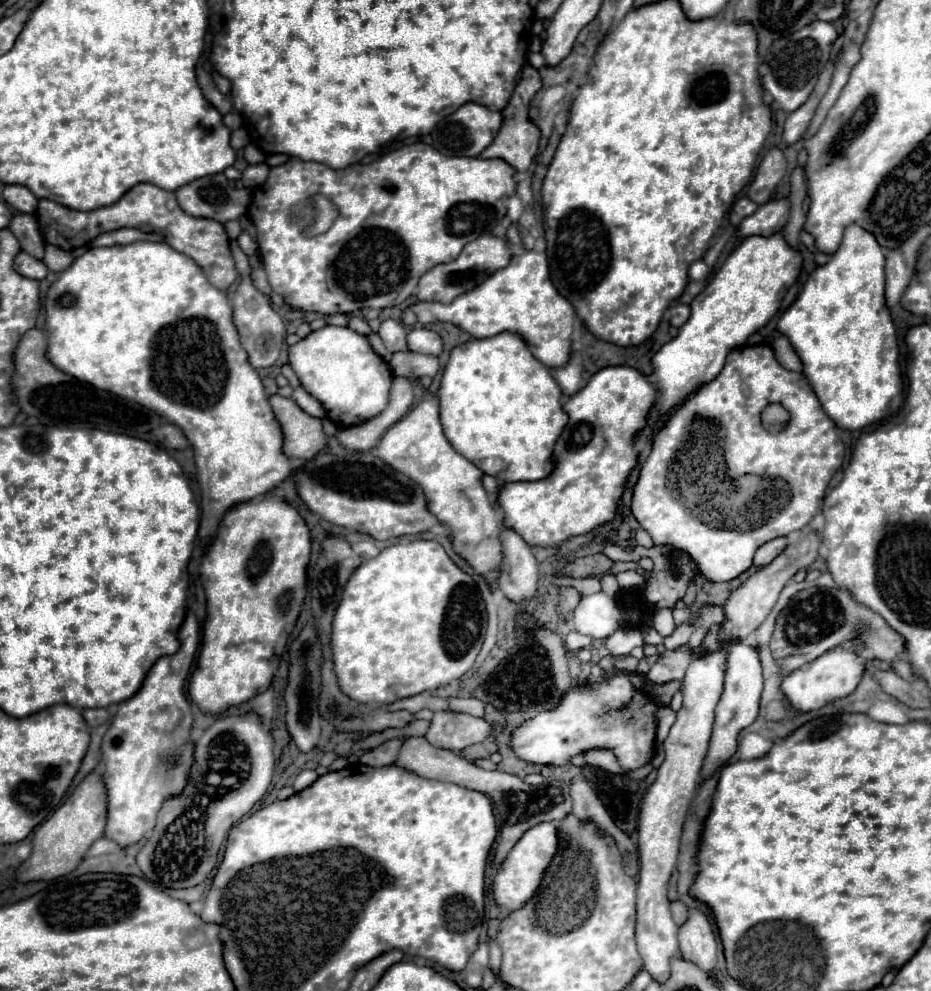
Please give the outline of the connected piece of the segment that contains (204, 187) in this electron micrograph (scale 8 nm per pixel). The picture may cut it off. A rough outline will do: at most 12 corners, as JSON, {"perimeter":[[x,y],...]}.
{"perimeter":[[222,172],[176,190],[186,214],[222,224],[250,206]]}

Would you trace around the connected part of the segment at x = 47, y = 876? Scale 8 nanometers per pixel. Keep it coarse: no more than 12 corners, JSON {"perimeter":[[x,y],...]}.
{"perimeter":[[98,772],[32,838],[18,882],[76,870],[106,826]]}

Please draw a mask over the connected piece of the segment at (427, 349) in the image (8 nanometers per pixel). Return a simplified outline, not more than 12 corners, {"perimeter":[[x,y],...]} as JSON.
{"perimeter":[[426,328],[408,334],[412,352],[440,356],[442,338]]}

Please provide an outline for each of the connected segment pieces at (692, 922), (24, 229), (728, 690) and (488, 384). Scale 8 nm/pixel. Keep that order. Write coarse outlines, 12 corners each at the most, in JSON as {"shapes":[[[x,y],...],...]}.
{"shapes":[[[688,908],[678,928],[682,958],[716,972],[716,934],[708,916]],[[30,214],[10,220],[12,234],[24,252],[42,260],[44,244]],[[732,640],[724,692],[700,772],[734,756],[738,734],[758,718],[758,648]],[[512,332],[450,352],[450,444],[500,482],[542,480],[562,390]]]}

